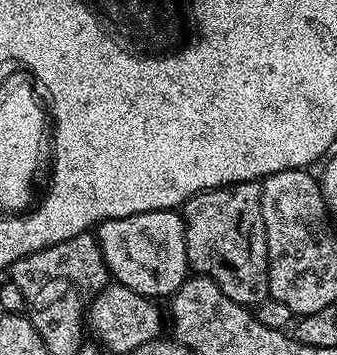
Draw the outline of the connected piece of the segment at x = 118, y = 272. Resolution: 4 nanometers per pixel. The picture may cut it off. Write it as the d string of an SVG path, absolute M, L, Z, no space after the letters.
M181 211L149 212L148 214L132 214L128 218L103 220L97 225L96 235L111 277L117 283L128 286L128 290L136 290L136 294L141 296L169 298L186 281L191 271L186 245L186 224L182 220Z

